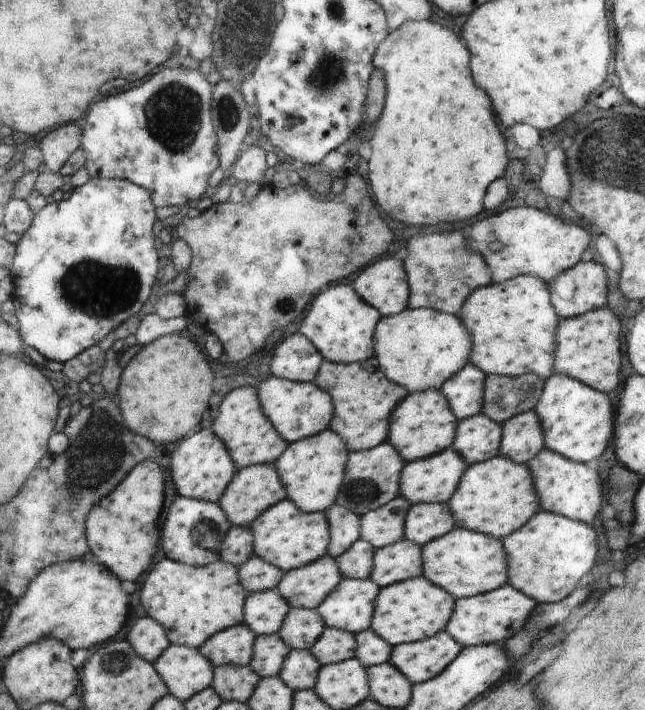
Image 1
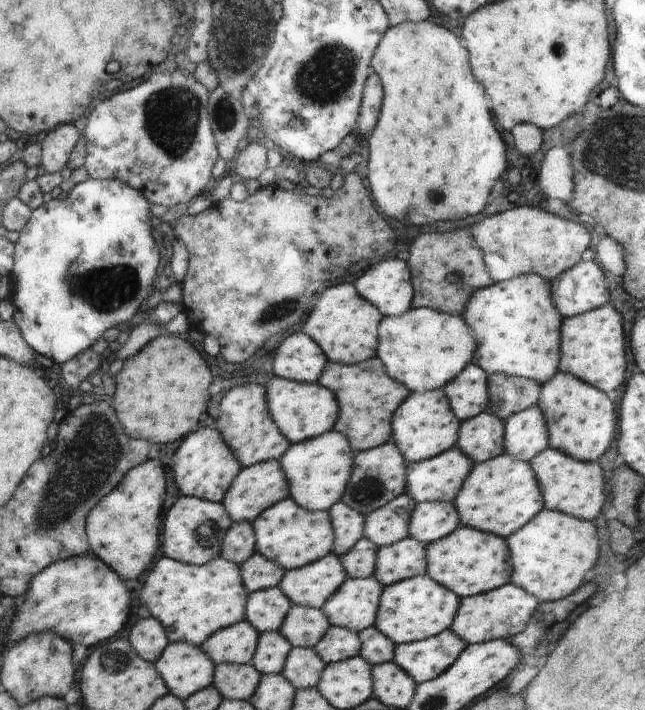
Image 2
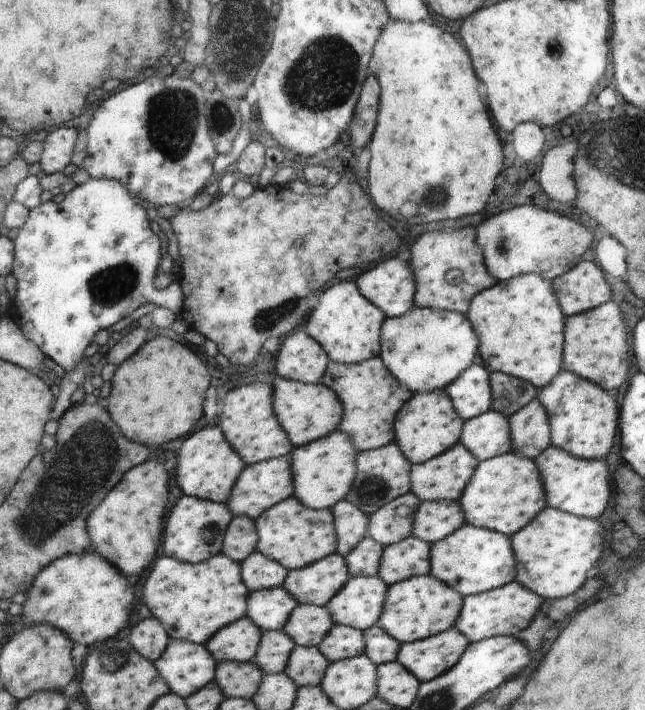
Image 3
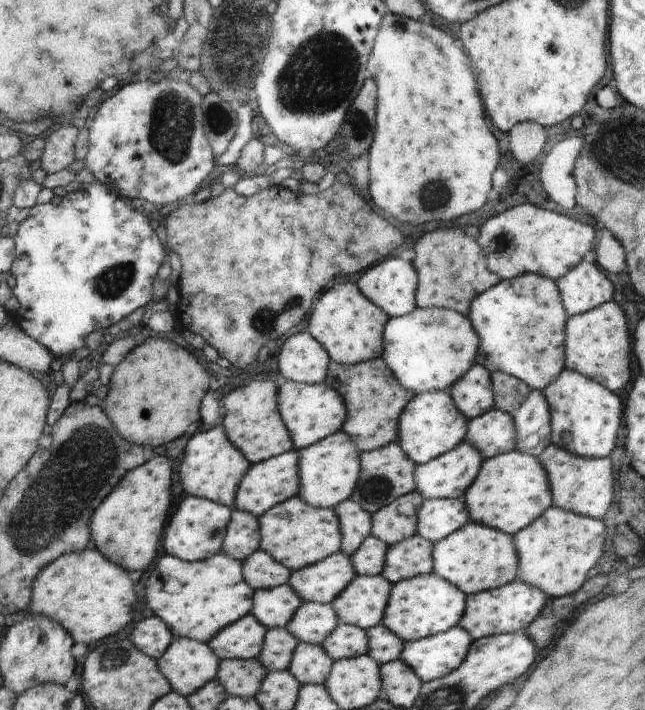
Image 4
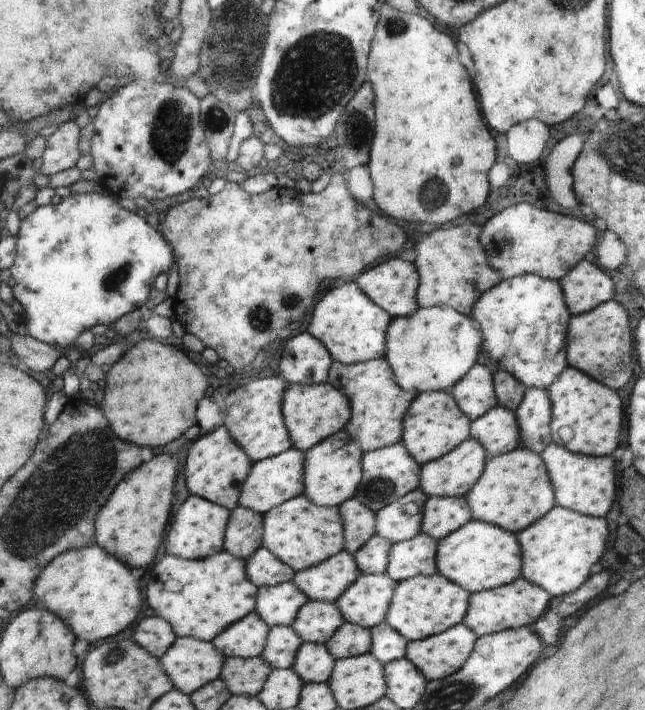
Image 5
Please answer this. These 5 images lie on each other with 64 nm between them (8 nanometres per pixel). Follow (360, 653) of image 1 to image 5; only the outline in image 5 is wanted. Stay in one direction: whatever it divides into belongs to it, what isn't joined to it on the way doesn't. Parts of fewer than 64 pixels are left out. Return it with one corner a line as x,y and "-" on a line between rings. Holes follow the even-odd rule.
387,620
371,628
371,637
371,653
384,665
404,658
408,641
402,638
402,635
394,630

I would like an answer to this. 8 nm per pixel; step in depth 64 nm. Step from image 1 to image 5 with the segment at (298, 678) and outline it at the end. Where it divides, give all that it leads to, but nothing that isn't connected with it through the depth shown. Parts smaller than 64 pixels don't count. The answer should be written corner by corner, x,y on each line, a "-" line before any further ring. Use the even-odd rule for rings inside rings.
303,641
296,652
293,669
305,683
328,683
335,661
335,655
325,644

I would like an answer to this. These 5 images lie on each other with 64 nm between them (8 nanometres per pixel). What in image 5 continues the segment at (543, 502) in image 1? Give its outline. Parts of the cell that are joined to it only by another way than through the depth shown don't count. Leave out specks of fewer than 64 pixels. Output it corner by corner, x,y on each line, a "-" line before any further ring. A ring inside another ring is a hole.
551,443
546,449
542,450
540,456
547,463
551,478
556,478
556,498
560,498
560,506
566,506
570,510
576,510
580,514
588,516
606,516
614,504
616,498
616,476
614,476
614,458
610,456
588,456
566,450
563,446

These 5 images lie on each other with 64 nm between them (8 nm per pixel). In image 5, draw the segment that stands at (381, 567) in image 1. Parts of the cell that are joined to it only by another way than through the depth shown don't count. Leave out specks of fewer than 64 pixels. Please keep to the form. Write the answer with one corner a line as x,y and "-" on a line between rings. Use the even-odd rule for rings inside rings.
423,532
410,540
394,543
388,558
388,576
398,583
418,575
438,573
438,548
439,541

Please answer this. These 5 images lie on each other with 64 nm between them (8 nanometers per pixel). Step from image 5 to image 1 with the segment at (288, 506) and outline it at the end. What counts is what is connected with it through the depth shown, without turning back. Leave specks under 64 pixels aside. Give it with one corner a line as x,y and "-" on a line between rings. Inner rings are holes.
287,498
271,506
254,519
250,525
255,537
254,556
280,567
280,570
297,569
318,561
328,553
331,544
331,529
325,512
308,513
300,510

